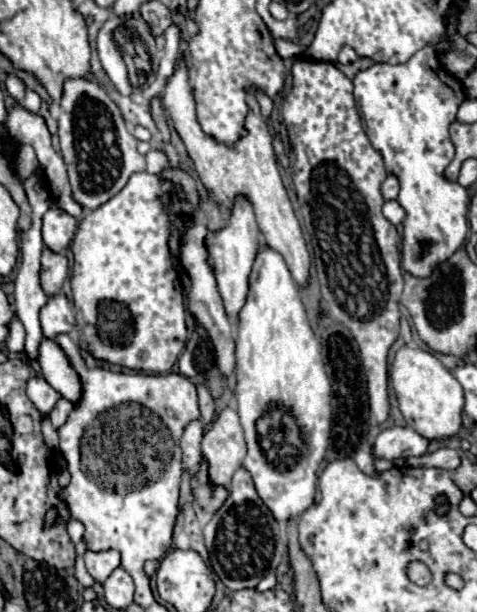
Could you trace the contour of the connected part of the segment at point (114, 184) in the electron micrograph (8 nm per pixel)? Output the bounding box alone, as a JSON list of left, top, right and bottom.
[59,79,145,209]

